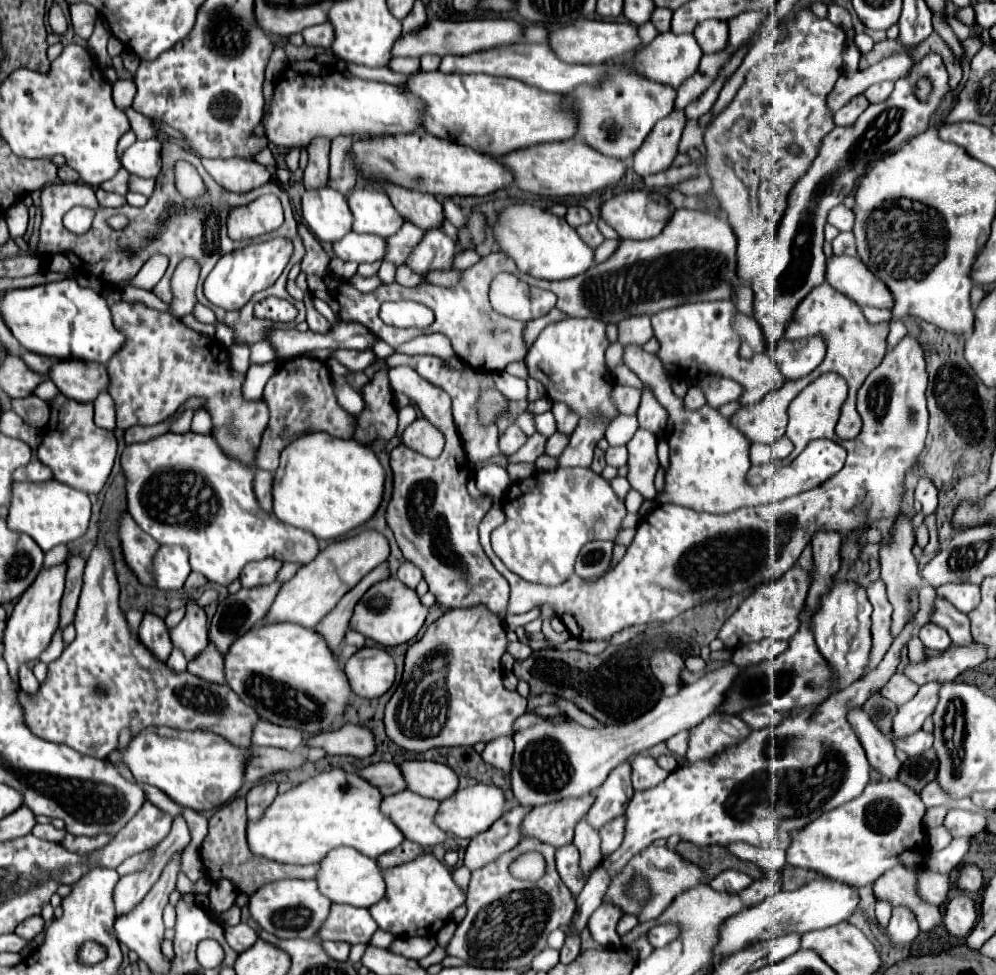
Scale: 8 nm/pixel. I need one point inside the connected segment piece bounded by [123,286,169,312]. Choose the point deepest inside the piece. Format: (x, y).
(131, 294)

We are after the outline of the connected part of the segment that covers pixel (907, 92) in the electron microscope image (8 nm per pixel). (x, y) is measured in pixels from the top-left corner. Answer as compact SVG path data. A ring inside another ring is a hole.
M935 52L927 54L923 60L915 62L909 70L909 76L899 78L895 82L895 90L891 92L891 96L885 102L879 104L869 104L869 108L857 118L855 124L851 126L835 126L829 134L825 134L825 138L821 140L821 150L817 152L817 158L813 160L813 166L809 166L809 170L793 184L793 190L789 192L787 198L787 208L785 208L785 218L781 218L779 228L777 228L777 238L775 238L775 252L777 252L777 260L775 260L775 284L771 292L761 292L757 290L759 286L753 286L755 292L755 320L763 326L763 332L767 336L767 342L771 348L775 348L775 344L783 338L785 326L791 320L791 314L795 310L795 306L819 284L825 282L825 252L823 252L823 226L827 220L827 214L831 208L843 204L843 200L853 194L857 182L861 176L865 176L865 170L869 170L871 162L885 158L885 154L893 154L893 150L897 150L905 140L921 134L927 128L929 116L933 110L937 110L943 94L949 90L949 74L945 70L945 64L941 60L941 56ZM921 78L927 78L931 82L931 94L925 102L921 102L915 94L917 82Z

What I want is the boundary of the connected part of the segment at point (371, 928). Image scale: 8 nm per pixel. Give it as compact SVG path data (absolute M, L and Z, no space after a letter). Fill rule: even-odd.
M333 904L325 926L319 932L321 940L339 940L347 944L369 944L377 932L377 922L367 908Z

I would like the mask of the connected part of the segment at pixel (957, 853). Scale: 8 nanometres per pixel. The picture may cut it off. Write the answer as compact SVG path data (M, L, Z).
M955 838L951 840L951 844L939 852L931 852L925 860L925 866L931 872L941 872L947 874L951 872L955 866L959 866L959 862L963 860L963 856L969 850L969 840L971 838Z

